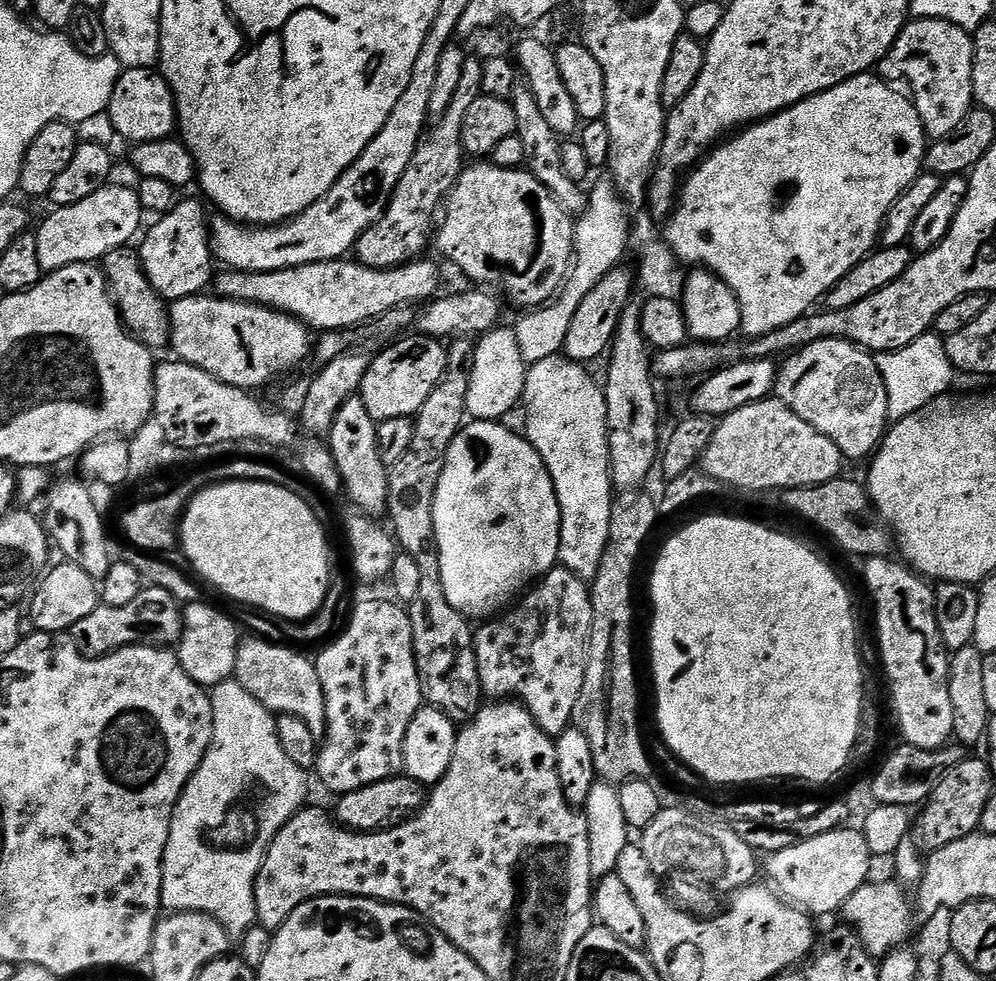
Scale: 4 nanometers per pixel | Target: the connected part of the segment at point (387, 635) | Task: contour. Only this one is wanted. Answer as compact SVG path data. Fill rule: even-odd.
M388 600L362 601L353 610L348 629L325 643L319 649L321 652L314 656L318 682L322 682L322 694L326 698L326 730L319 745L314 776L330 791L336 792L337 797L403 773L406 730L422 706L412 641L412 617L407 607Z

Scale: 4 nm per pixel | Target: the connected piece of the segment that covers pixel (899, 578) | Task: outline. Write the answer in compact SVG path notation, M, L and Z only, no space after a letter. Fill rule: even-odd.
M873 556L864 568L864 580L876 607L876 636L880 639L880 656L884 659L884 672L892 687L892 704L896 707L896 720L900 723L903 743L913 744L922 750L942 748L953 739L954 710L950 706L948 689L948 662L950 653L938 634L936 621L936 593L927 579L921 578L903 563L895 564L892 558Z

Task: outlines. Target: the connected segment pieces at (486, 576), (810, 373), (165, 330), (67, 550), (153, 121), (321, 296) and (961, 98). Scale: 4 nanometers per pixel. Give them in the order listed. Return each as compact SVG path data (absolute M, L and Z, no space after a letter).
M495 420L465 423L444 459L432 507L446 602L476 622L503 613L560 559L560 507L554 482L532 443L504 426Z
M819 340L813 344L808 344L804 348L799 348L797 352L791 353L779 365L776 374L776 386L774 389L775 399L781 400L790 410L794 410L794 414L798 414L798 418L802 418L802 422L810 422L810 426L814 426L814 430L818 430L818 434L826 434L826 438L830 438L830 442L834 442L834 446L838 446L838 450L849 461L860 460L871 457L876 449L880 446L880 441L884 438L884 433L890 427L888 419L888 399L886 398L886 382L882 382L882 374L876 365L876 356L873 353L866 352L864 349L852 344L849 340Z
M132 246L110 250L110 254L103 258L102 271L108 279L108 291L116 301L120 319L133 338L142 342L142 346L146 346L153 354L160 354L163 348L167 349L172 342L172 327L168 321L170 308L154 290L154 286L150 286L140 261L139 251Z
M74 480L53 483L46 493L48 505L42 511L42 523L49 541L61 552L67 563L78 566L83 573L97 582L106 578L106 570L114 562L108 553L108 532L104 529L105 517L100 515L91 498L89 485L78 484Z
M124 68L114 86L114 94L110 94L106 120L132 146L169 139L178 128L172 87L156 68Z
M345 258L314 262L310 266L298 266L290 270L274 270L266 274L231 270L221 273L214 280L215 295L284 312L302 321L309 330L320 334L344 332L367 320L375 322L395 308L416 306L419 300L431 301L441 291L440 272L428 258L401 264L398 268L368 268L355 259Z
M909 19L894 46L880 61L878 72L889 84L906 89L912 105L922 118L925 133L933 141L959 133L966 114L974 107L972 36L965 28L959 28L956 24L945 20Z

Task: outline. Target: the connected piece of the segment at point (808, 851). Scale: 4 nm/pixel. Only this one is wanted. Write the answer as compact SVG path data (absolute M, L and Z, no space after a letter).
M852 826L835 828L832 832L818 834L818 838L810 838L781 852L771 853L767 857L767 879L783 899L819 918L831 912L839 913L850 894L866 883L872 856L863 831L856 829L855 832Z

